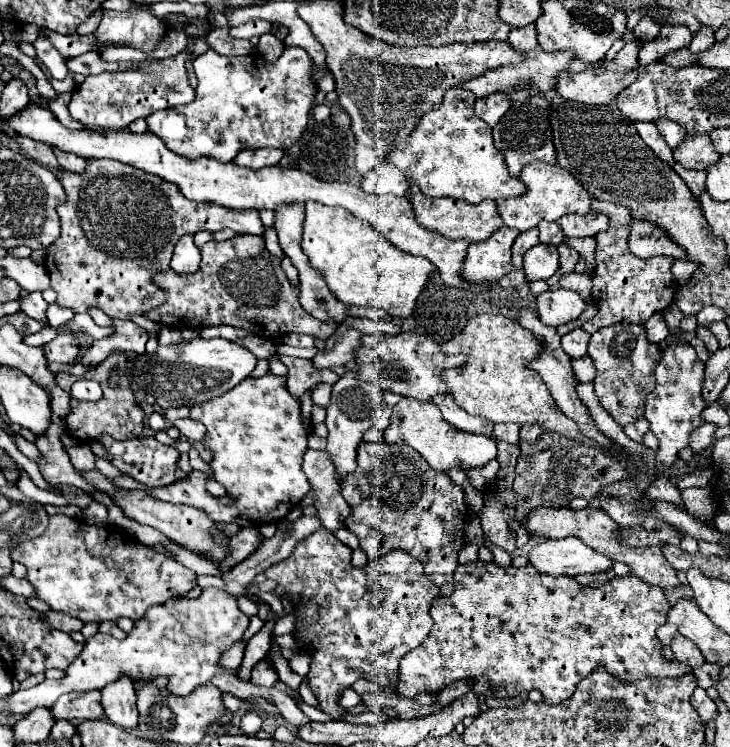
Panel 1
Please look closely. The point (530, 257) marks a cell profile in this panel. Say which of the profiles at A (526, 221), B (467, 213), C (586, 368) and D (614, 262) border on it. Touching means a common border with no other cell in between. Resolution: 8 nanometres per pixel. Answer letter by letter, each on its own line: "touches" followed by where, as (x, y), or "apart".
A: apart
B: apart
C: apart
D: apart

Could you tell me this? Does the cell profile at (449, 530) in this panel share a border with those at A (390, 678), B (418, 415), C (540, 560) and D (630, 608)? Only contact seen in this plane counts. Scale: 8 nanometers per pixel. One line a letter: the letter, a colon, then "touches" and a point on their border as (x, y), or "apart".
A: touches (417, 559)
B: touches (418, 454)
C: apart
D: touches (453, 583)

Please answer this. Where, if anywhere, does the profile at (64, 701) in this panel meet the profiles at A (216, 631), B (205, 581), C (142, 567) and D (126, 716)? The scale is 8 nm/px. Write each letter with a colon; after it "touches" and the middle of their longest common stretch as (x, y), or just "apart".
A: touches (75, 693)
B: apart
C: apart
D: touches (102, 704)

